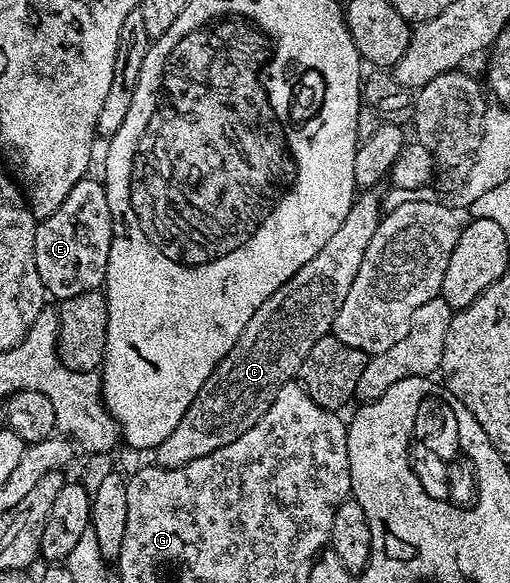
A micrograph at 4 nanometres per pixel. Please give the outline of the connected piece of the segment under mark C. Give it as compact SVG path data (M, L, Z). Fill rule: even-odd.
M366 189L354 197L347 216L343 216L343 224L339 224L331 240L327 240L327 244L323 244L323 248L319 248L319 252L315 252L315 256L311 256L311 260L307 260L307 264L303 264L295 276L288 278L272 296L263 300L255 316L247 320L247 328L243 328L231 352L227 352L211 376L207 376L195 400L191 400L187 412L183 412L183 420L179 420L175 432L171 432L171 436L167 436L167 440L157 446L156 465L162 470L186 466L191 460L199 460L199 456L207 456L223 448L223 444L231 444L231 440L239 440L243 432L247 432L259 421L263 412L267 412L273 403L278 388L298 377L307 352L311 352L318 340L332 331L333 318L351 288L351 280L355 280L355 272L359 272L359 264L363 264L363 252L367 252L367 244L371 244L371 236L375 236L375 228L379 228L382 217L382 195L376 189Z

